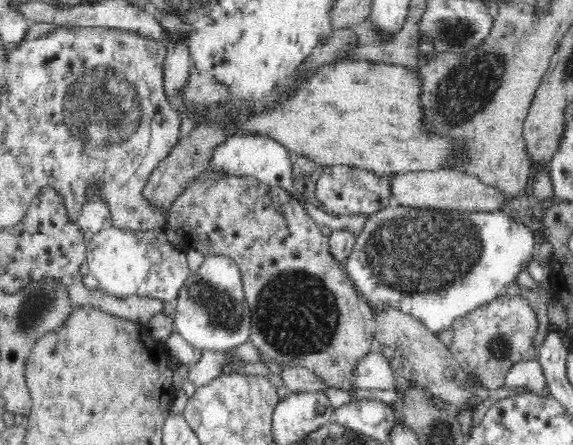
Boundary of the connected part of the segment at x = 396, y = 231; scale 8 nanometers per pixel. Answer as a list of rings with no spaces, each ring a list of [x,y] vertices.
[[[397,203],[391,204],[381,212],[374,214],[367,222],[367,226],[357,238],[354,250],[348,258],[347,270],[354,283],[354,287],[360,290],[362,298],[364,298],[368,306],[384,303],[392,305],[409,315],[412,315],[416,320],[424,323],[429,328],[430,332],[438,335],[440,331],[447,330],[456,317],[461,317],[469,312],[474,311],[478,307],[482,307],[487,302],[494,300],[501,294],[505,294],[506,288],[515,287],[518,274],[526,269],[532,260],[536,259],[535,253],[538,250],[538,236],[530,230],[528,226],[524,226],[520,220],[508,217],[504,212],[462,212],[457,210],[442,210],[440,208],[412,208]]]

